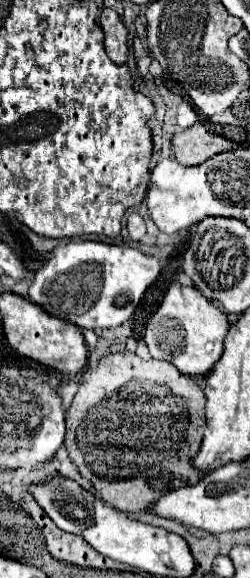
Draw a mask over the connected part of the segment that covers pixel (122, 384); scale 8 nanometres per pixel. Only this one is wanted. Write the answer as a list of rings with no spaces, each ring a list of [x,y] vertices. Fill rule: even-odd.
[[[128,350],[108,354],[108,356],[102,356],[94,368],[88,368],[82,372],[78,392],[66,414],[66,442],[64,444],[66,444],[66,450],[72,458],[72,462],[80,468],[84,478],[92,480],[94,488],[102,494],[102,500],[106,504],[110,504],[126,514],[142,514],[142,512],[148,512],[148,508],[152,508],[152,504],[156,504],[156,500],[160,496],[164,496],[164,492],[184,488],[184,486],[194,486],[196,482],[200,482],[200,478],[206,476],[206,472],[204,474],[196,472],[196,468],[192,468],[192,460],[190,460],[192,456],[196,456],[196,452],[200,452],[200,440],[204,436],[204,404],[206,404],[206,398],[204,398],[204,392],[200,390],[200,386],[196,384],[196,380],[190,376],[184,376],[172,364],[160,362],[160,360],[142,360],[140,356],[136,356],[134,352],[128,352]]]

